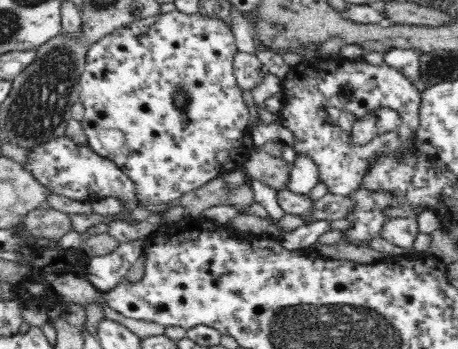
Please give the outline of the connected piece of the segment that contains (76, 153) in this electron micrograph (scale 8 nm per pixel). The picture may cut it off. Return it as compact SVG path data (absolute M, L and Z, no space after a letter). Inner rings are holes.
M59 136L55 140L43 142L39 146L27 148L29 160L23 164L25 169L33 173L37 181L43 183L47 190L72 198L79 202L91 203L98 198L120 198L137 207L137 192L131 178L123 172L112 160L99 156L88 145L77 144L68 136Z

